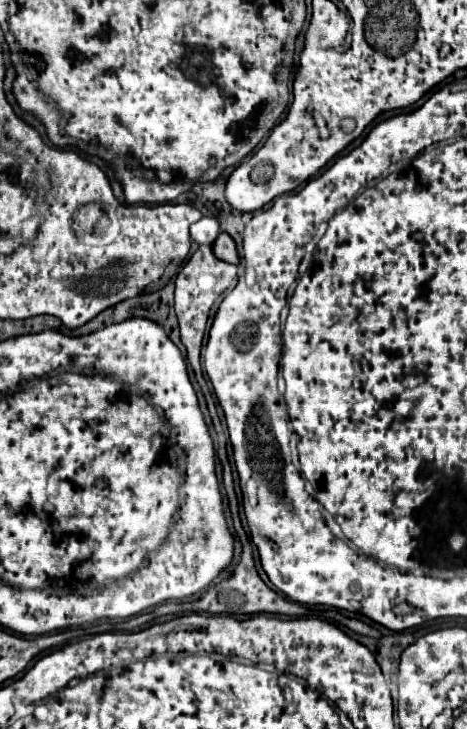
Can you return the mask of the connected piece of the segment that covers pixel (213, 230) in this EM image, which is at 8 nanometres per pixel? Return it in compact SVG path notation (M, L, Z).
M201 217L197 223L191 225L191 239L197 245L213 245L219 235L219 221L213 217Z

